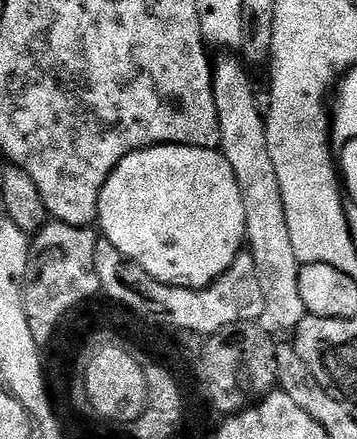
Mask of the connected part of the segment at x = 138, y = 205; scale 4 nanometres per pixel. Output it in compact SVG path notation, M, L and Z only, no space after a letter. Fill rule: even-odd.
M158 144L156 148L143 148L140 152L133 152L107 178L99 198L99 210L96 223L101 224L99 232L104 239L119 250L131 262L143 266L151 278L164 284L179 286L180 288L208 288L218 280L237 259L238 252L242 251L245 239L245 215L243 214L243 194L239 194L239 182L235 182L235 170L231 170L231 162L219 150L212 148L188 148L182 144Z

